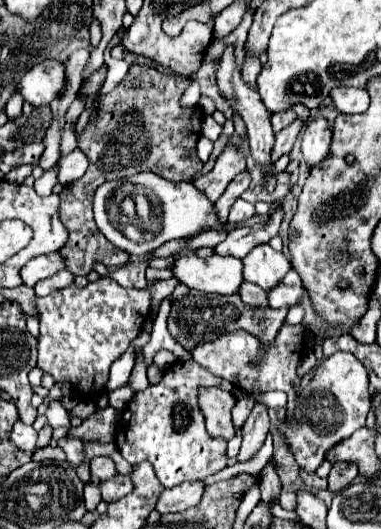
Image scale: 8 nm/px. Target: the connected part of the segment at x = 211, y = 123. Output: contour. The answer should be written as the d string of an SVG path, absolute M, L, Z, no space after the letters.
M206 115L206 119L203 119L201 135L215 142L222 133L222 127L210 117Z

